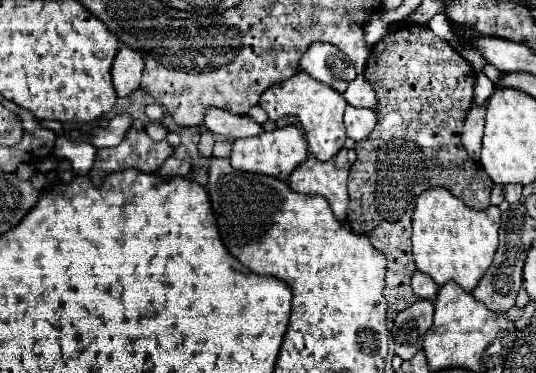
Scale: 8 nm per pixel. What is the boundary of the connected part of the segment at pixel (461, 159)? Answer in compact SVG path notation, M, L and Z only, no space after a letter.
M404 26L398 32L398 54L392 48L374 46L364 70L366 80L374 86L378 94L378 126L376 130L362 142L356 142L354 150L358 160L352 164L348 190L350 190L350 206L348 206L348 224L354 232L364 232L372 238L372 244L386 256L386 288L384 298L388 302L388 318L394 318L406 306L416 302L416 294L412 290L410 278L416 272L416 262L412 258L412 214L416 198L430 186L444 186L454 192L454 196L462 198L472 208L488 208L490 206L490 190L492 180L482 170L474 158L462 146L460 134L464 126L464 118L472 106L476 72L468 60L464 60L456 50L446 46L440 38L430 34L428 26Z

